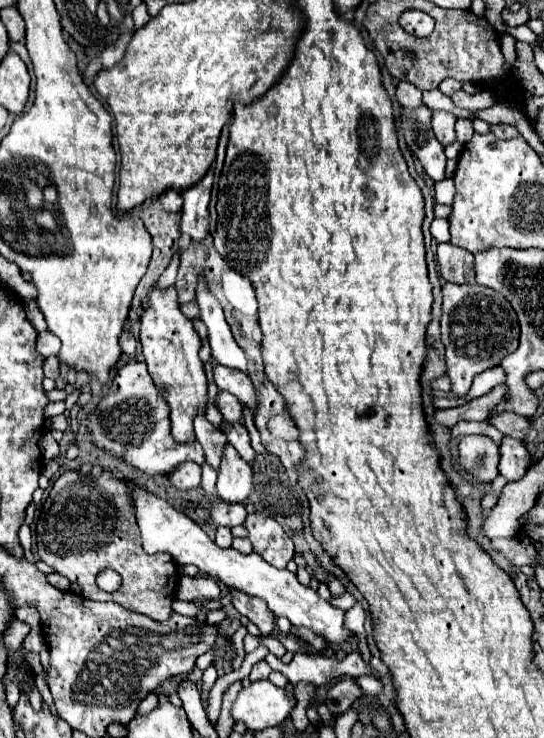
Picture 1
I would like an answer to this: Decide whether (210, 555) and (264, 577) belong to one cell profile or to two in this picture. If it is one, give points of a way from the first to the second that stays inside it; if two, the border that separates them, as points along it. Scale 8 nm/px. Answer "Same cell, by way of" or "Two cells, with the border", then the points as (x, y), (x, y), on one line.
Same cell, by way of (237, 569)

